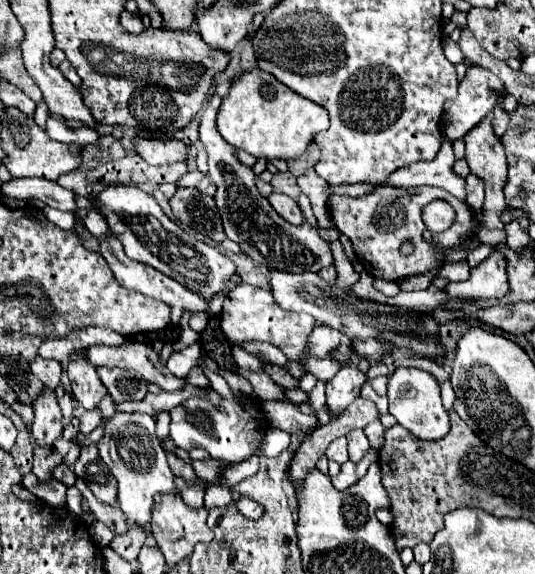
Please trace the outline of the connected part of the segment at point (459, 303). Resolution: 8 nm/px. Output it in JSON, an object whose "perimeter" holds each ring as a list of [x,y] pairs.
{"perimeter":[[[494,251],[488,259],[484,259],[478,267],[470,271],[470,279],[462,283],[448,283],[444,287],[448,301],[444,307],[454,313],[462,313],[472,301],[478,299],[502,299],[510,293],[506,273],[506,259]]]}

